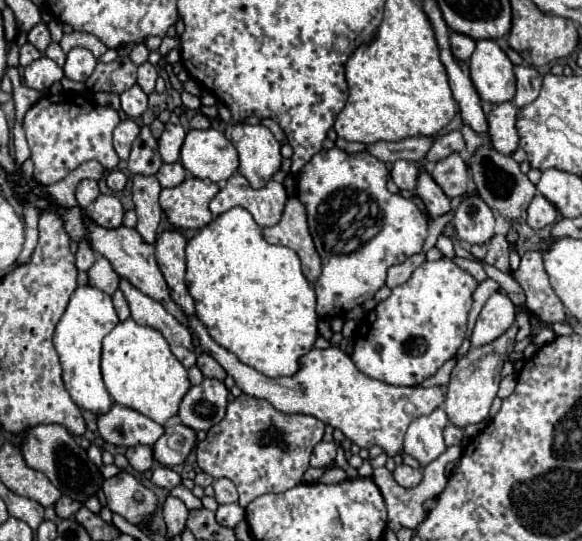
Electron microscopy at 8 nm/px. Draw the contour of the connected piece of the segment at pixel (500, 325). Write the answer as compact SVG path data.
M492 295L484 305L472 331L472 345L480 347L500 337L516 319L516 307L506 295Z

